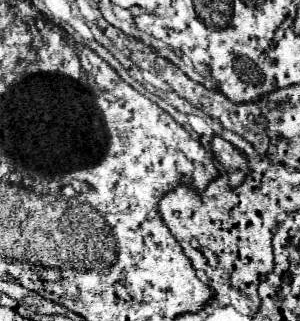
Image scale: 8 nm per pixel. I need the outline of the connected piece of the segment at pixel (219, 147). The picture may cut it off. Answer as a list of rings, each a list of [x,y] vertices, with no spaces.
[[[218,135],[212,139],[210,149],[212,149],[212,155],[216,157],[216,161],[226,169],[230,187],[232,189],[238,187],[240,181],[244,181],[244,173],[248,173],[248,167],[244,165],[244,155]]]

